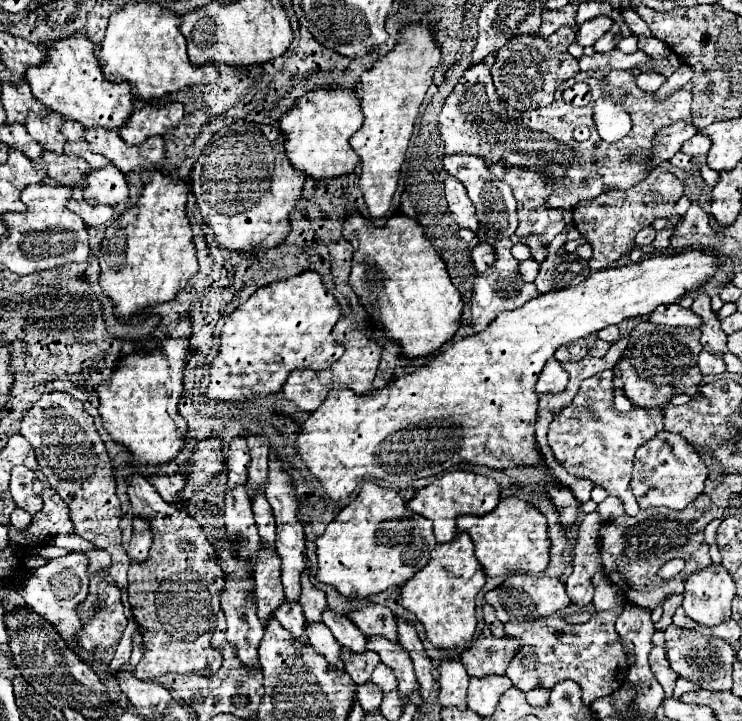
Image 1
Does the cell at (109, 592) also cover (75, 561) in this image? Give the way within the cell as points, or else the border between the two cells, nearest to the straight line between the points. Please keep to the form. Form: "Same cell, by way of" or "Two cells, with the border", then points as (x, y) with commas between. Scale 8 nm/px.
Two cells, with the border (75, 644), (83, 628), (79, 607), (81, 603), (84, 603), (89, 594), (89, 560), (84, 553)

